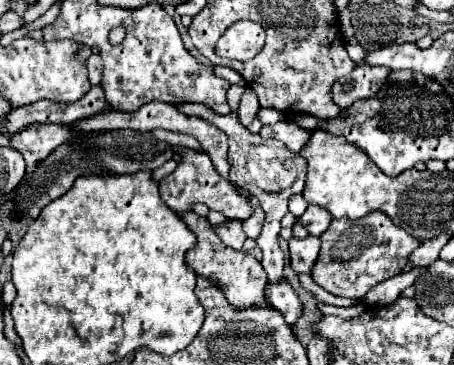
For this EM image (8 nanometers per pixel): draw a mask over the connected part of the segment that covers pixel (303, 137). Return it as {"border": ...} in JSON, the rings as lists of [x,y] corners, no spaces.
{"border":[[[280,121],[276,125],[264,125],[260,129],[260,135],[264,139],[274,137],[274,139],[282,141],[294,153],[300,153],[300,149],[310,141],[310,131],[304,129],[304,127],[300,127],[294,121]]]}

